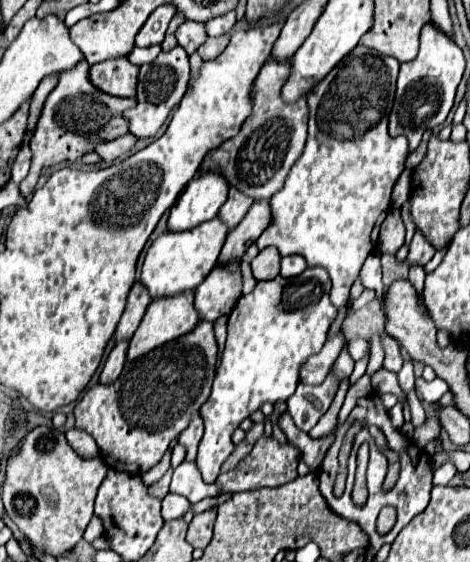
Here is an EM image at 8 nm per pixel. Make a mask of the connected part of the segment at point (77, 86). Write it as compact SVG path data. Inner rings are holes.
M79 61L75 67L59 73L59 83L49 93L43 107L43 115L37 123L37 131L31 139L31 151L33 151L31 171L19 183L19 191L23 197L29 197L33 193L43 167L51 167L63 161L73 163L81 159L85 153L93 151L101 141L111 141L127 133L127 125L121 115L123 111L137 105L135 99L119 99L119 97L109 97L107 93L97 93L97 89L89 85L87 71L89 71L89 63Z

